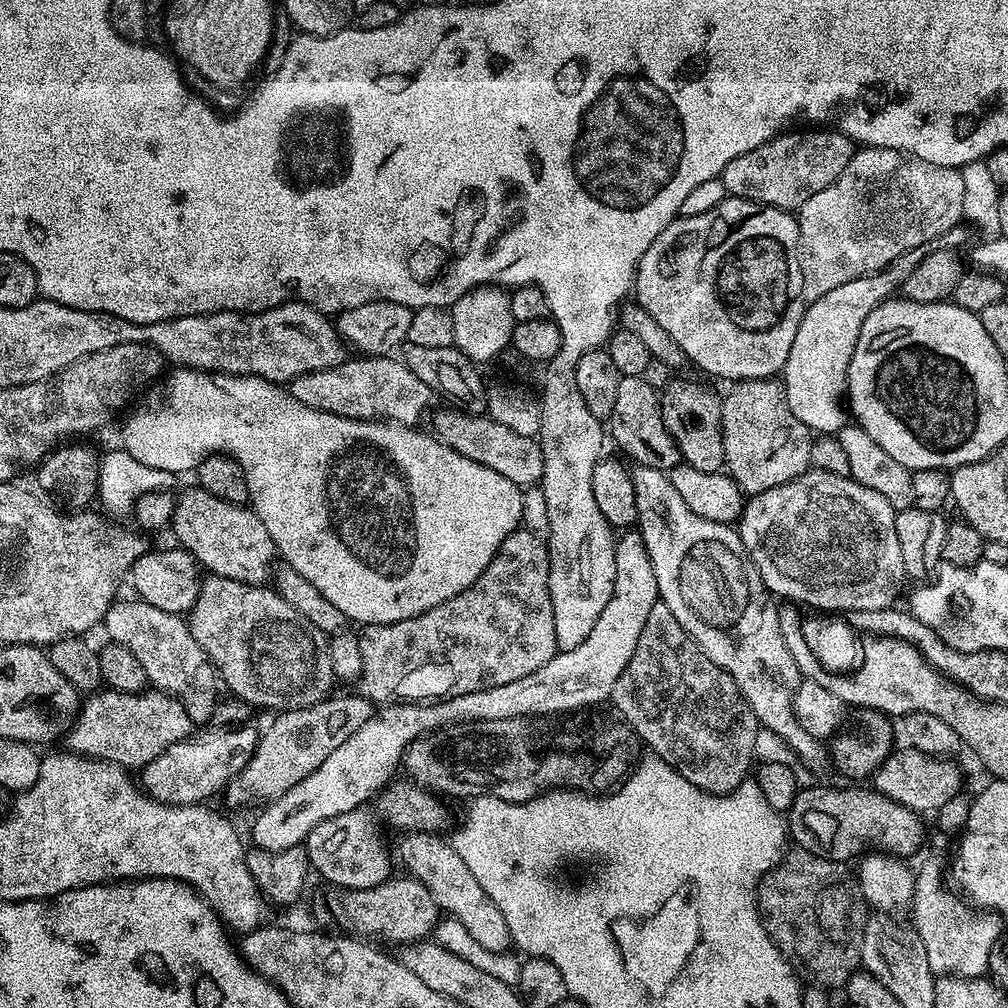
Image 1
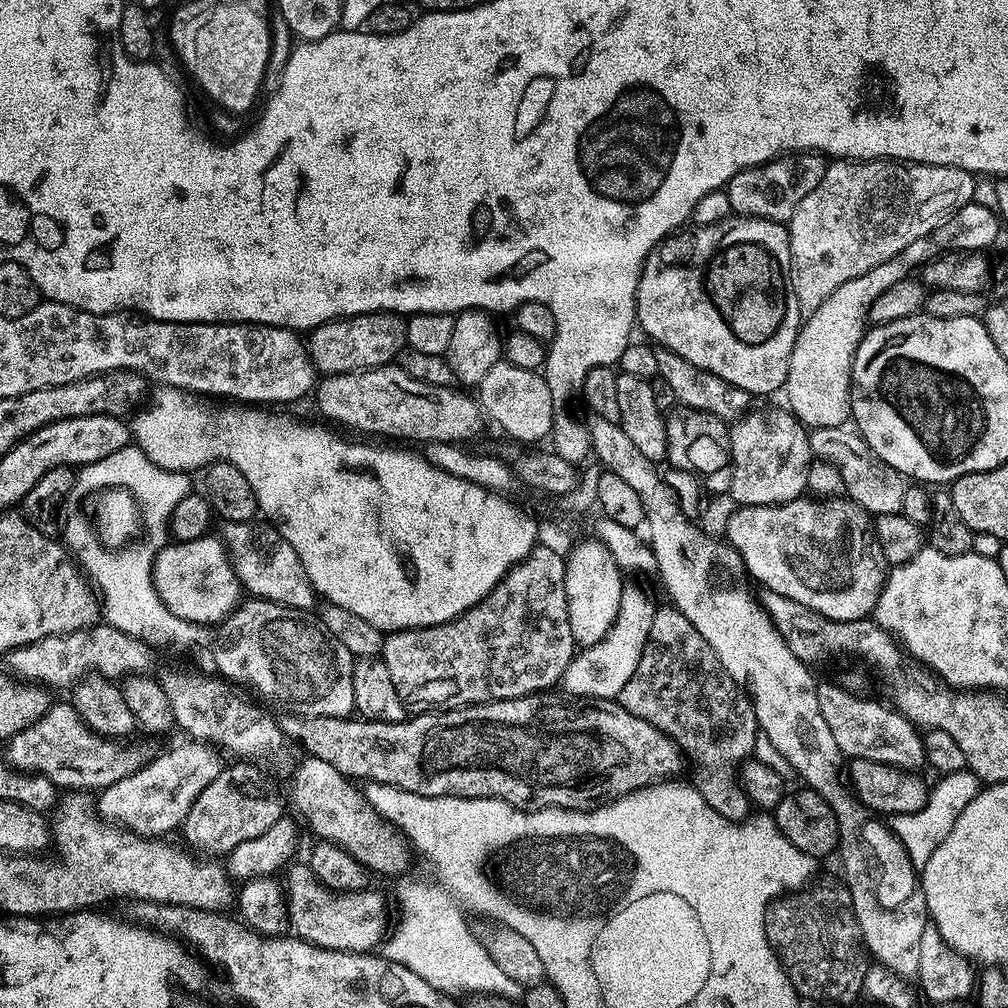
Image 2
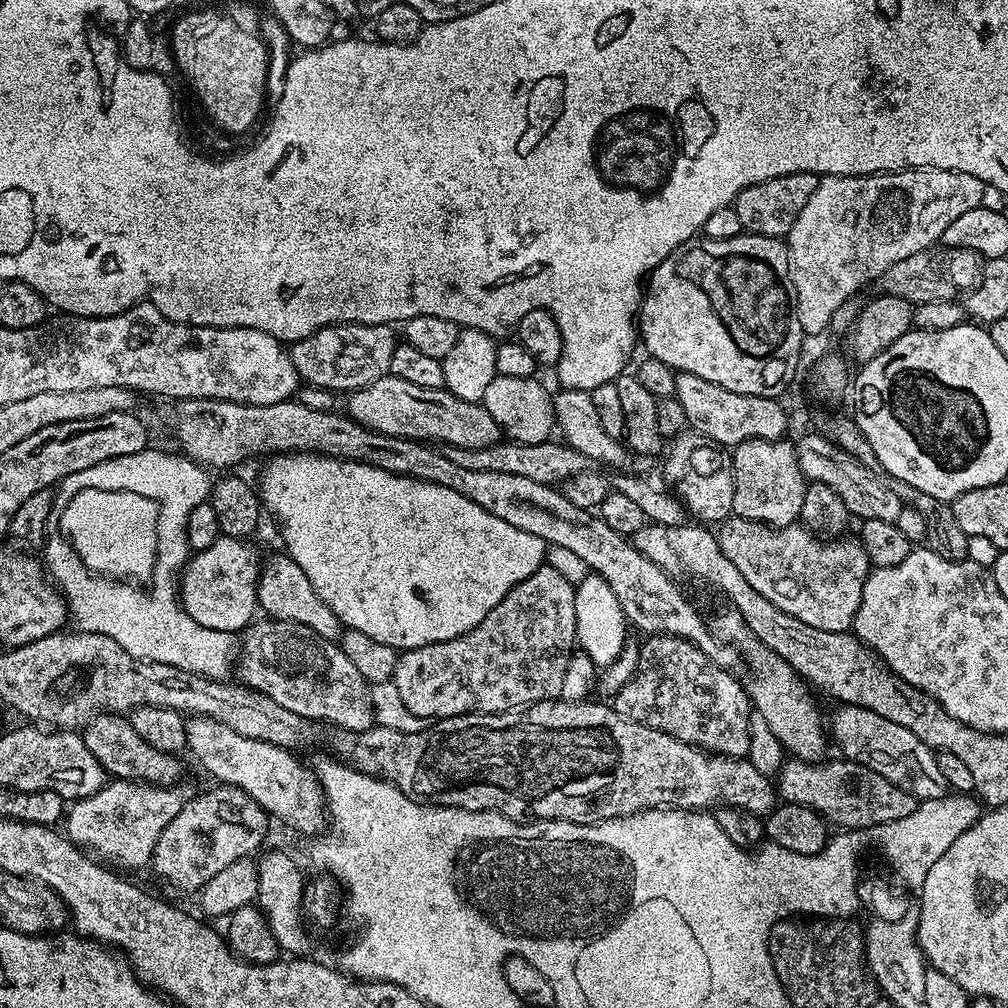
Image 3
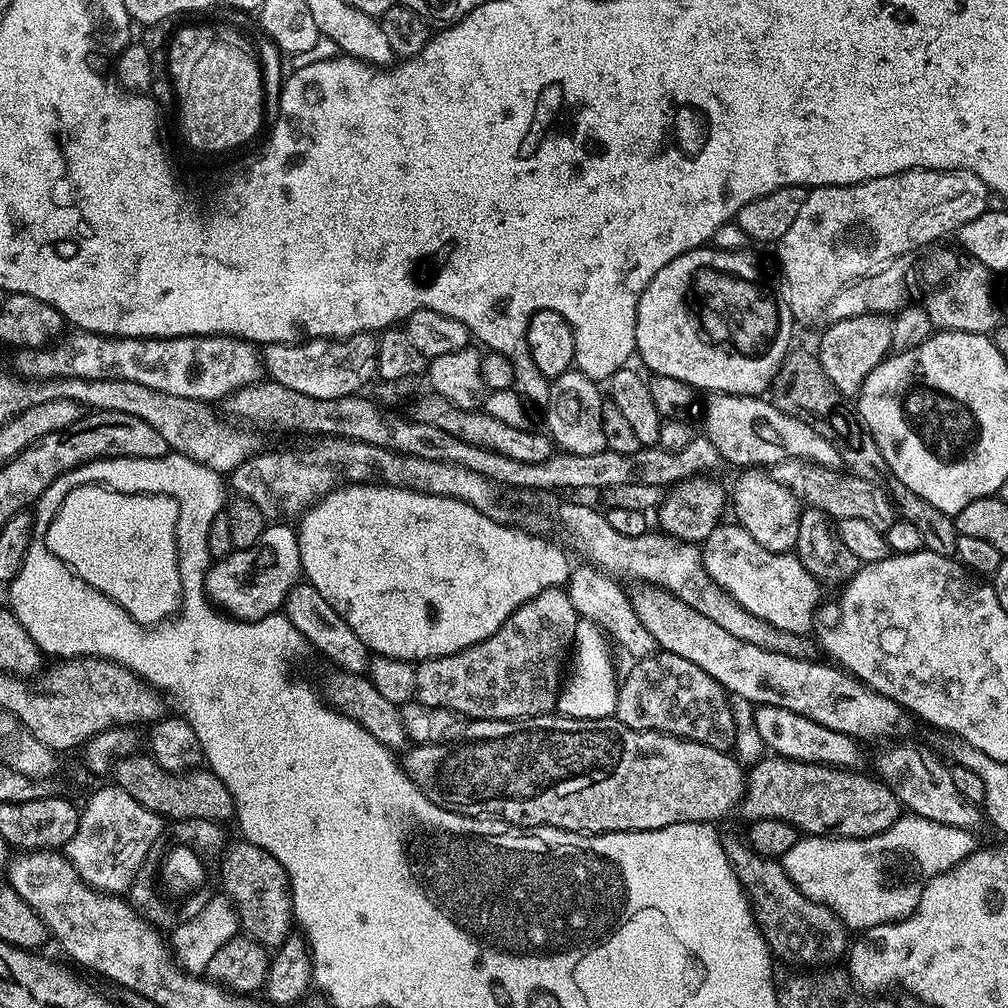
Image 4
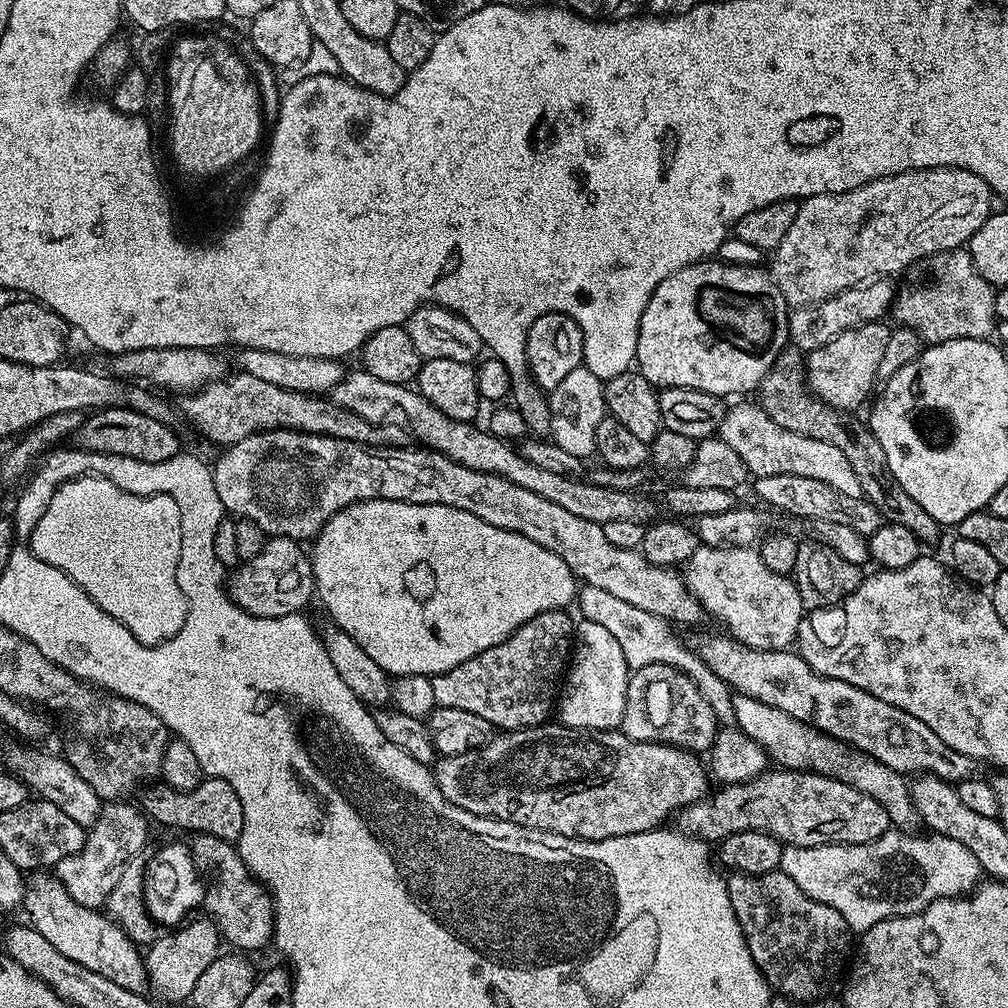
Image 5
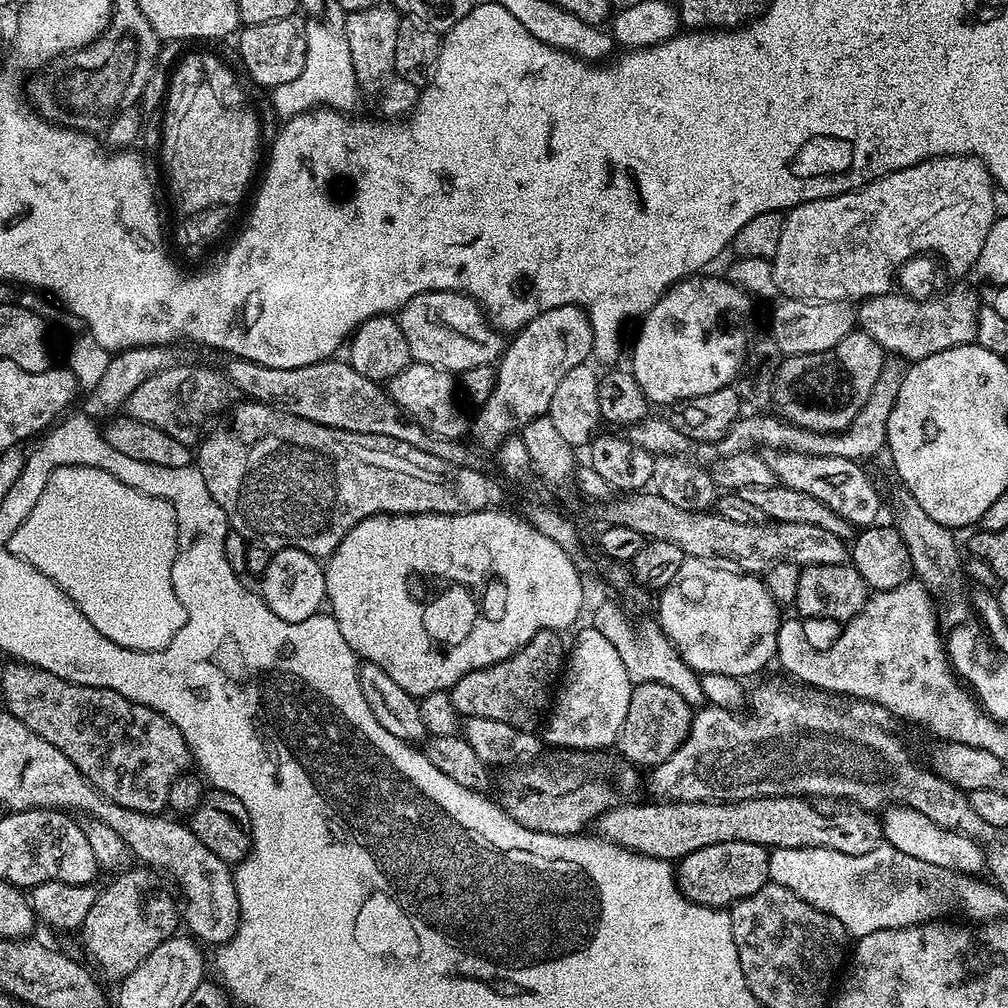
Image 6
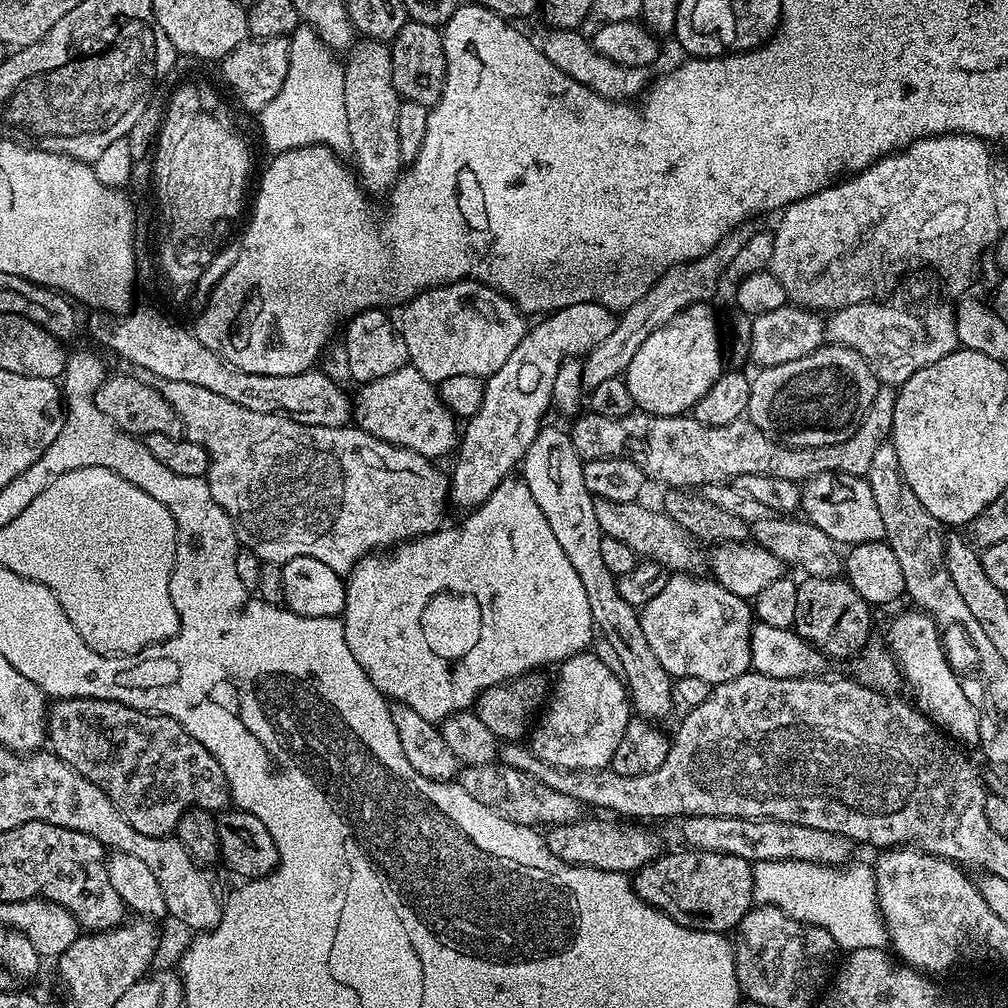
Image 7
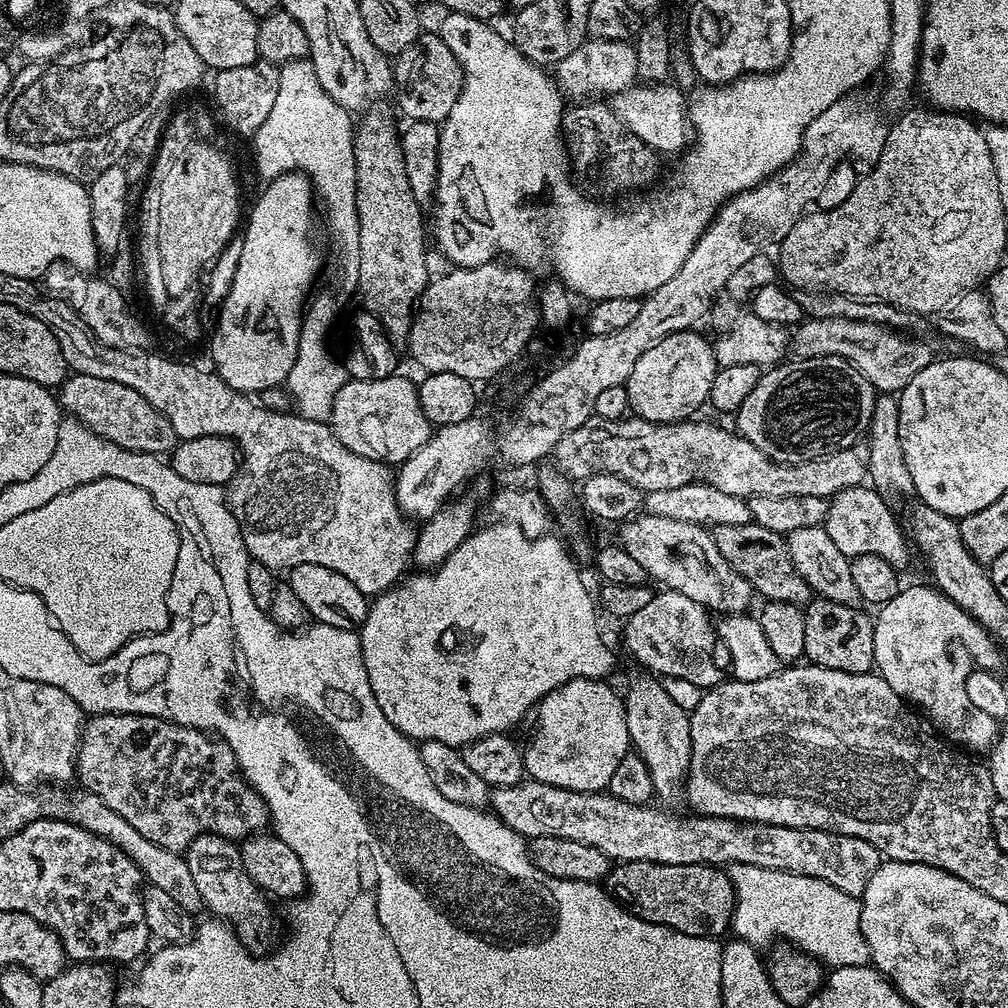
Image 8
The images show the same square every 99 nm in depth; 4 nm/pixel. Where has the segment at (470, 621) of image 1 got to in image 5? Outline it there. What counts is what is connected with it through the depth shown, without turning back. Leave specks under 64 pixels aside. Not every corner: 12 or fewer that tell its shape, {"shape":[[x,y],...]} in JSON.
{"shape":[[564,610],[431,677],[436,705],[496,730],[557,707],[574,644]]}

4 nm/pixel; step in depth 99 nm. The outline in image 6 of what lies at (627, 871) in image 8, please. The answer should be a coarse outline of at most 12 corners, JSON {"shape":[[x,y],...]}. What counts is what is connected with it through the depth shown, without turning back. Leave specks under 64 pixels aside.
{"shape":[[718,842],[679,861],[687,900],[727,909],[773,875],[763,844]]}

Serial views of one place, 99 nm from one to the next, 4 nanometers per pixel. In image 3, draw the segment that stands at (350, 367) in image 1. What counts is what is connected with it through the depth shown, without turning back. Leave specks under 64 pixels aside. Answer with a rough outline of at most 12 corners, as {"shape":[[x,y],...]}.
{"shape":[[391,374],[347,415],[378,434],[460,449],[499,443],[482,403]]}

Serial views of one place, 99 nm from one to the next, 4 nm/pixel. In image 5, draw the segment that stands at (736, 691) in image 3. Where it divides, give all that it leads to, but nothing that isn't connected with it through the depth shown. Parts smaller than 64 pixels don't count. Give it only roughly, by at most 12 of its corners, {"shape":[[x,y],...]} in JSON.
{"shape":[[670,665],[628,677],[619,731],[704,754],[718,721]]}

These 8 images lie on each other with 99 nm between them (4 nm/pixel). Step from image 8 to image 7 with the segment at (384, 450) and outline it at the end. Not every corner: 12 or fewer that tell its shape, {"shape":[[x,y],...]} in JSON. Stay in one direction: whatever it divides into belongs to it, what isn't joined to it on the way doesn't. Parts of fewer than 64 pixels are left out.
{"shape":[[411,364],[365,383],[354,420],[431,460],[457,417]]}

